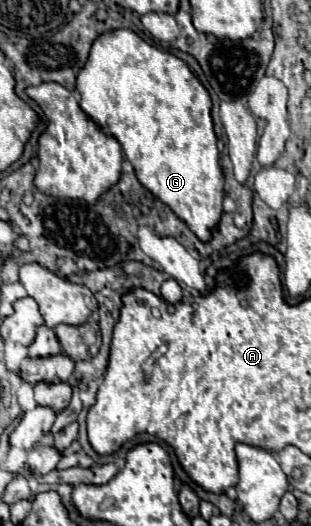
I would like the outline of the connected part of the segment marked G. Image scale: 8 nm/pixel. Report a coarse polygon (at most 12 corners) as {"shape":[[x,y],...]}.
{"shape":[[129,29],[101,35],[81,109],[203,241],[225,179],[211,97]]}

